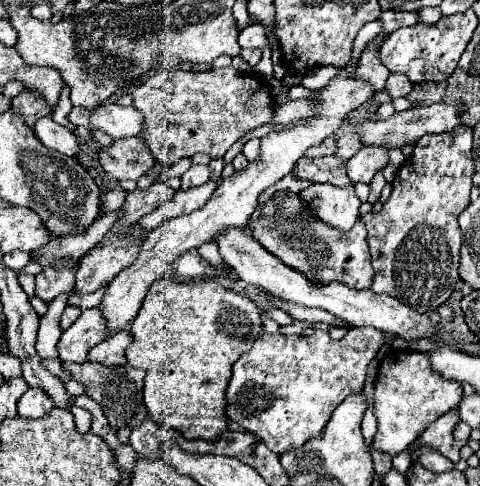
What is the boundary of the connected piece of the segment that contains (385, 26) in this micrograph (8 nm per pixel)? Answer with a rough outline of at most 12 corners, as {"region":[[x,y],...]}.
{"region":[[384,10],[378,18],[384,32],[418,22],[416,12]]}

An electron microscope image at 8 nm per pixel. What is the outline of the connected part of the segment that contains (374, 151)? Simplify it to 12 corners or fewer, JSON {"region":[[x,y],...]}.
{"region":[[360,148],[348,162],[352,182],[370,182],[386,148]]}

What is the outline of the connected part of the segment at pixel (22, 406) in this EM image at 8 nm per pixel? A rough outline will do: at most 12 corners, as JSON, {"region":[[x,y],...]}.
{"region":[[38,388],[18,400],[22,418],[40,418],[54,408]]}

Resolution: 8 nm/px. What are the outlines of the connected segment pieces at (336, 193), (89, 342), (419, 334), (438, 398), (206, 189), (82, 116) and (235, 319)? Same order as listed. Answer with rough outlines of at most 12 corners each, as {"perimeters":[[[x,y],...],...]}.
{"perimeters":[[[354,188],[298,192],[312,218],[346,234],[360,216]],[[100,308],[82,310],[64,330],[60,360],[84,362],[108,334]],[[242,228],[216,238],[240,280],[352,326],[430,338],[426,314],[342,282],[316,284]],[[392,350],[374,392],[372,446],[406,450],[462,386],[424,352]],[[212,180],[200,188],[178,190],[168,204],[140,218],[152,230],[164,220],[192,214],[216,190]],[[74,106],[70,122],[110,138],[138,136],[144,118],[134,106]],[[158,280],[126,358],[153,422],[228,430],[232,364],[260,308],[214,280]]]}

